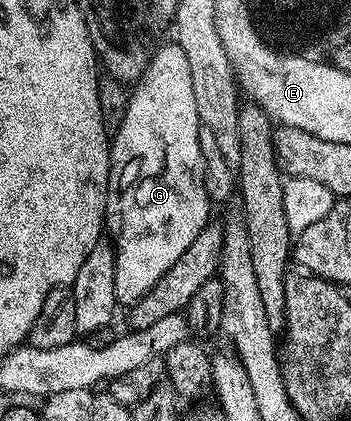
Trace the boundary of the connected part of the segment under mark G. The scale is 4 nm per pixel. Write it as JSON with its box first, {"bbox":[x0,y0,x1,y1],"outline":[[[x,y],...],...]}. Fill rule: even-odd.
{"bbox":[105,42,213,306],"outline":[[[171,42],[171,44],[161,45],[157,50],[154,49],[151,52],[151,60],[147,63],[146,70],[129,93],[128,110],[126,110],[123,120],[117,125],[119,133],[116,136],[114,133],[113,139],[110,141],[111,173],[107,183],[107,218],[105,221],[106,231],[109,234],[111,231],[112,238],[110,237],[110,239],[113,241],[115,250],[115,277],[113,278],[115,298],[120,305],[124,304],[124,306],[137,303],[141,298],[145,298],[145,294],[149,294],[153,290],[153,286],[157,286],[161,277],[179,261],[181,254],[185,254],[185,250],[189,250],[189,246],[193,246],[197,234],[201,234],[203,227],[212,219],[211,211],[213,211],[212,202],[207,197],[207,191],[203,185],[203,159],[201,158],[201,142],[199,141],[201,125],[197,114],[197,101],[193,98],[193,78],[189,75],[189,62],[185,58],[185,50],[181,50],[179,43]]]}

